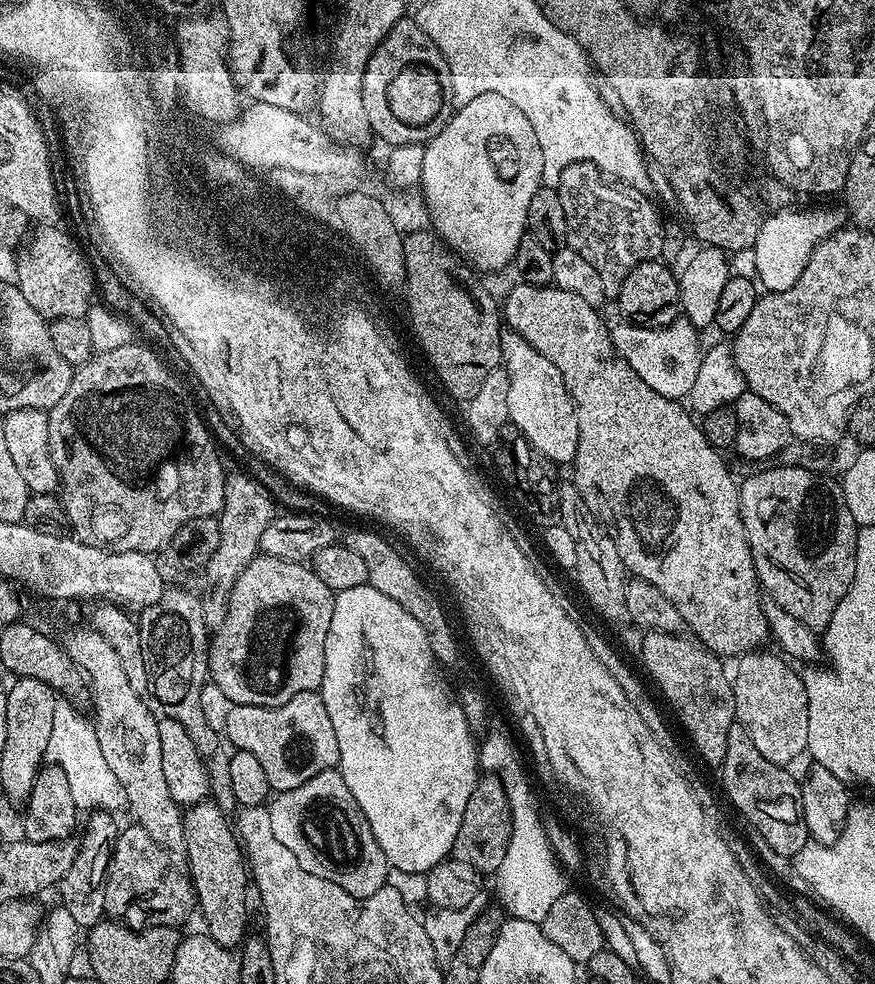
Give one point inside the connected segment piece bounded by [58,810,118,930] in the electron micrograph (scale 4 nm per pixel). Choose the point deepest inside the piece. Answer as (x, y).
(82, 890)

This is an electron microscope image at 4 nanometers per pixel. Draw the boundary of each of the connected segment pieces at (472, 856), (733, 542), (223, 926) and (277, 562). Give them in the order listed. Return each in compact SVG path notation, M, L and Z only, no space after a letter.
M491 774L479 777L470 799L466 804L463 820L454 838L451 857L466 862L483 875L493 875L502 864L502 859L509 849L510 834L512 833L512 812L506 798L505 788L501 780Z
M516 282L516 285L509 290L504 304L502 300L503 323L511 331L516 332L522 338L526 338L526 342L530 342L530 346L534 346L534 350L538 350L538 354L550 358L550 362L554 362L554 366L558 366L558 370L562 374L562 382L572 396L578 418L578 450L576 451L576 459L570 465L573 476L571 479L575 483L578 494L582 494L586 506L590 506L596 519L604 525L604 531L608 533L614 546L618 546L618 554L622 558L625 569L635 579L650 582L650 586L658 586L658 590L662 590L662 594L666 594L666 598L670 598L674 610L678 610L678 614L682 614L687 631L704 647L715 652L717 656L739 658L746 652L763 649L767 645L764 643L769 643L770 640L768 619L764 613L762 589L756 578L756 567L752 561L750 546L740 513L740 486L737 477L732 477L727 462L720 457L723 455L707 440L697 417L679 399L663 397L662 394L658 394L657 390L652 390L627 364L626 358L619 355L612 341L609 325L604 325L604 320L599 316L600 314L597 309L590 306L590 302L578 298L578 294L570 294L570 290L562 290L555 286L543 284Z
M211 799L203 800L197 804L187 805L183 809L184 834L182 844L184 843L184 852L188 855L187 875L192 881L192 891L194 893L195 903L198 905L198 912L204 915L203 927L208 936L214 938L222 946L235 949L244 943L248 928L248 888L250 892L250 872L246 867L246 856L242 851L242 844L234 831L233 823L229 817L213 804Z
M263 554L256 555L242 570L242 574L238 574L234 582L234 590L228 599L226 618L211 633L208 646L208 674L211 683L216 684L218 690L222 690L222 694L226 694L226 698L230 698L232 704L245 704L246 706L282 706L290 702L294 694L317 691L322 682L322 674L326 670L326 634L330 634L330 618L334 618L335 601L336 597L330 590L330 586L326 586L326 582L322 582L322 578L318 578L318 574L313 572L307 563L283 560Z

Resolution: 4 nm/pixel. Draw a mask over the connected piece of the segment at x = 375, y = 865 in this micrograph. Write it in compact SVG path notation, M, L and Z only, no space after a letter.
M339 770L314 774L310 782L302 782L294 790L275 793L267 810L278 842L292 851L302 870L318 874L318 878L326 878L326 882L334 882L355 896L375 897L376 891L387 885L390 865L386 854L382 854L366 814L354 802L354 794Z

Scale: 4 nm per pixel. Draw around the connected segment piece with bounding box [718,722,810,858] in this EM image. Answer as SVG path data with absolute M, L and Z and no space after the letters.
M739 722L732 723L730 734L726 734L726 758L718 765L724 792L729 802L753 824L754 832L761 835L771 849L794 858L809 843L810 837L802 814L801 781L795 780L788 771L785 765L762 758L747 730Z

